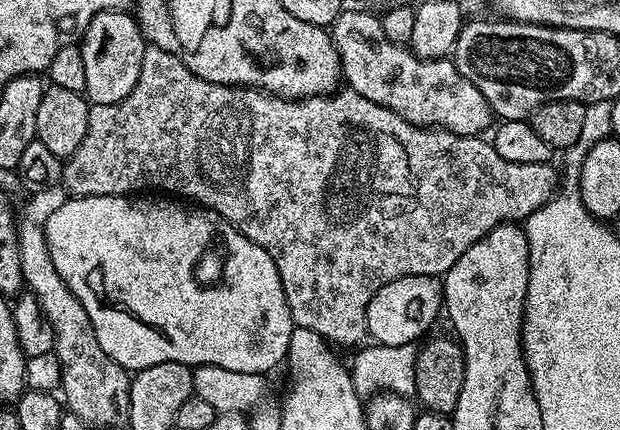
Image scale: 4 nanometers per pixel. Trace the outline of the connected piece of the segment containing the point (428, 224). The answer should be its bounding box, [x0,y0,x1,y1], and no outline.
[62,44,558,347]

